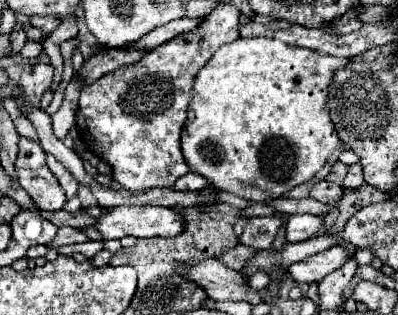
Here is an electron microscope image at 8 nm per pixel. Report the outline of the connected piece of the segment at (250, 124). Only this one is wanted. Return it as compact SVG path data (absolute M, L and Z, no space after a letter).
M237 38L235 42L221 46L215 52L215 56L209 60L209 64L205 64L195 78L193 100L191 100L189 112L187 112L187 124L181 132L181 148L183 148L183 156L189 164L191 172L205 176L217 190L231 192L235 196L241 196L241 198L253 200L253 202L267 202L267 200L279 198L281 194L289 192L291 188L295 188L303 182L309 182L327 164L327 158L331 156L331 152L339 144L337 130L329 118L327 100L329 100L329 86L333 84L333 72L337 68L343 68L345 64L349 64L349 58L333 58L333 56L327 56L323 52L313 52L309 48L289 46L289 44L275 40L275 38Z

